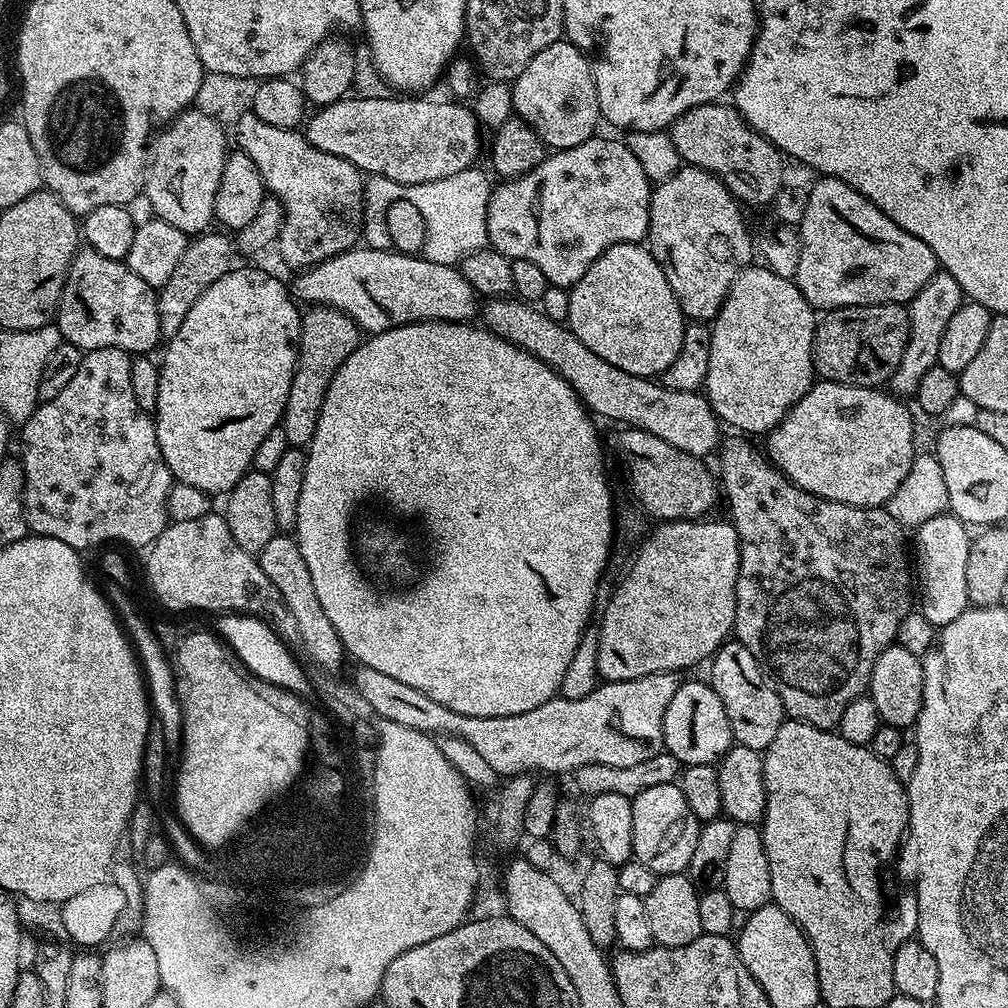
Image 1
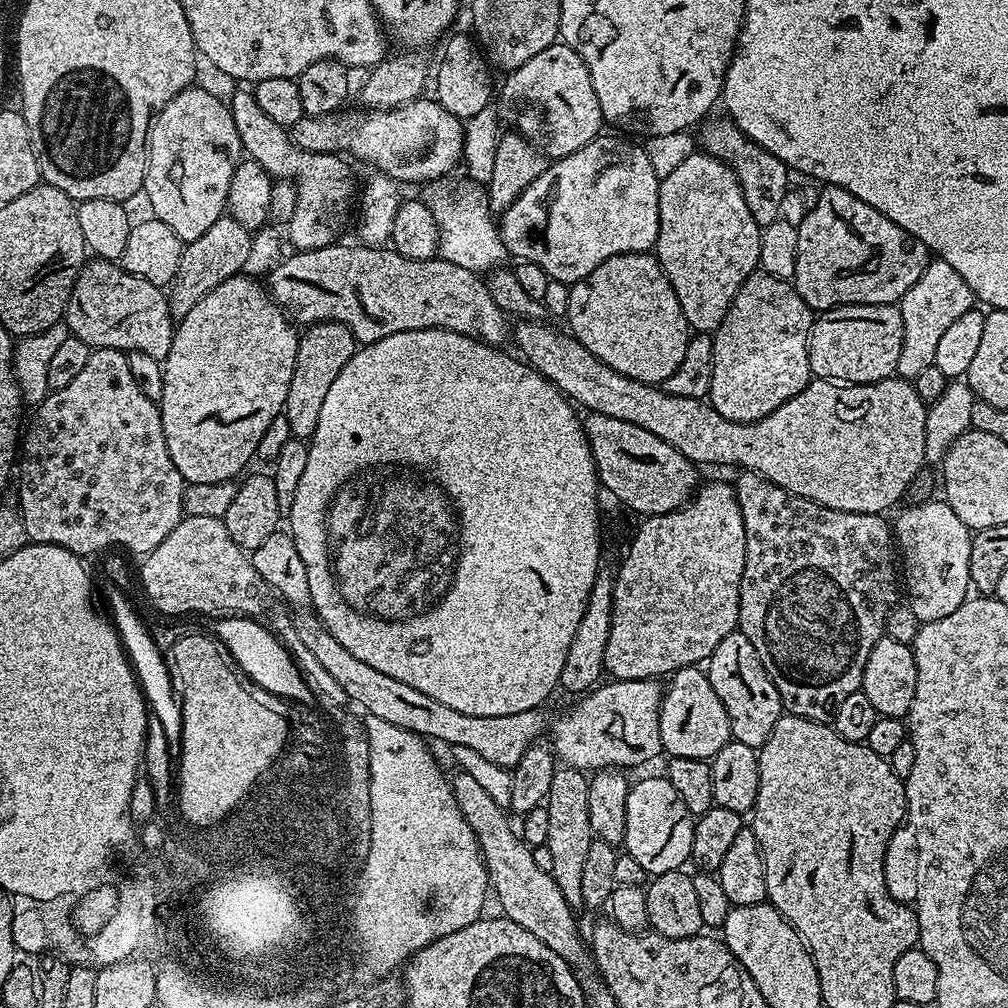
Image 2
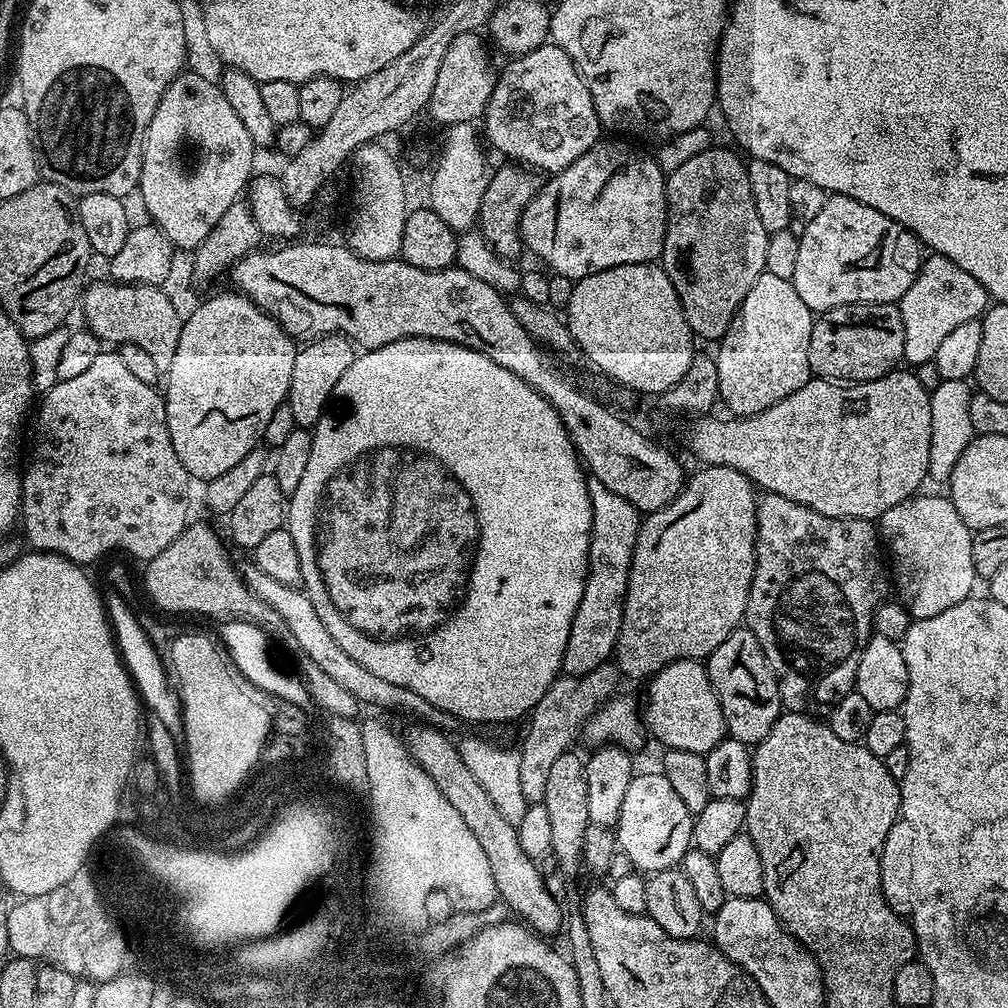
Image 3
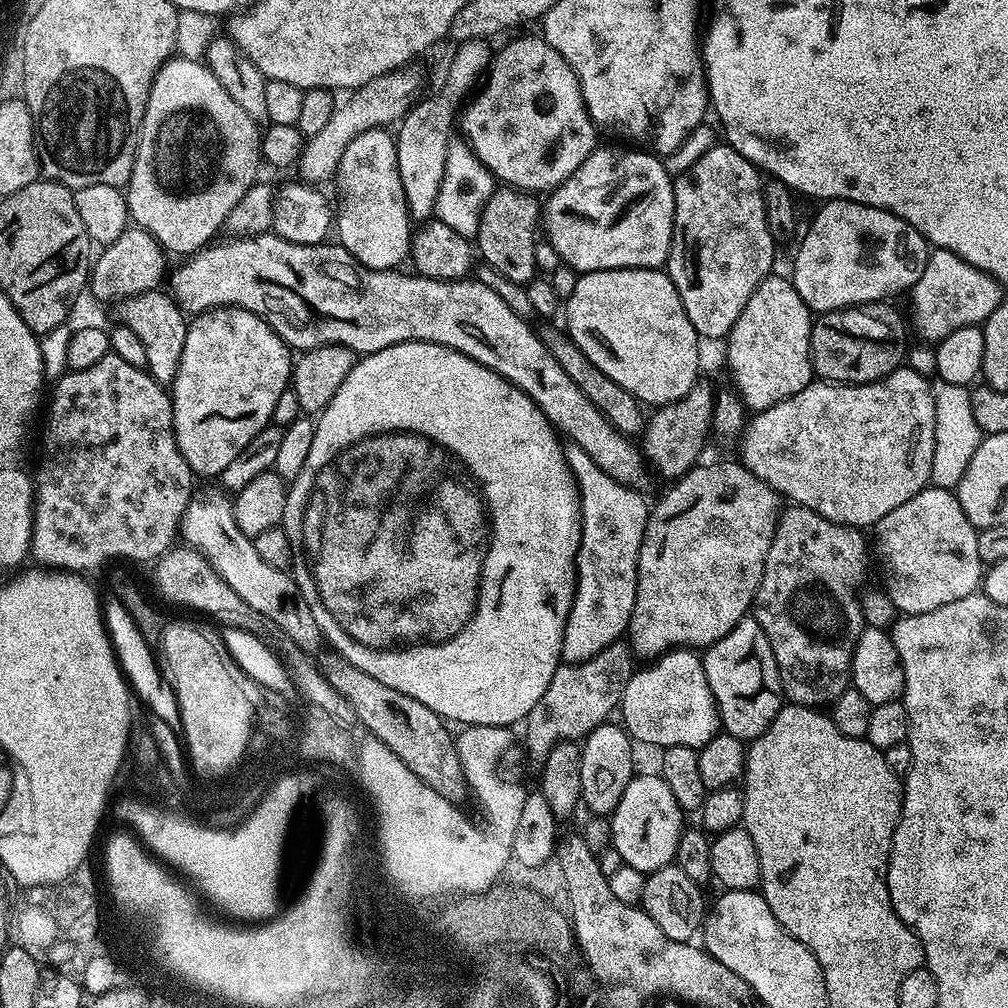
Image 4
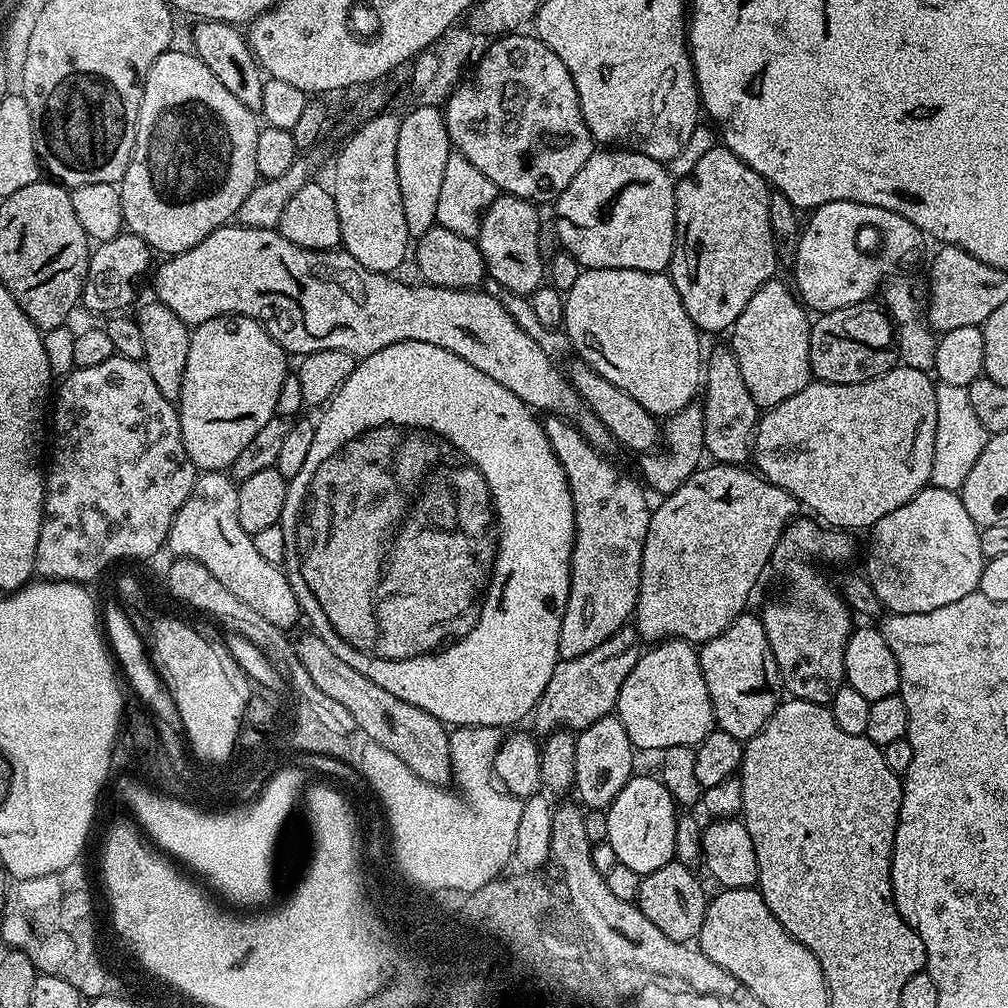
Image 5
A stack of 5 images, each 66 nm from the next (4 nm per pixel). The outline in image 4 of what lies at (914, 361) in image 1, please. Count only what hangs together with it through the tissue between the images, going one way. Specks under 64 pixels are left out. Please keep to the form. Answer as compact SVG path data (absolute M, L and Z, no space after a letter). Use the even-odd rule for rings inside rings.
M932 248L928 253L926 270L922 270L922 278L918 278L918 282L910 290L911 331L916 331L924 339L921 341L939 342L946 338L946 334L954 334L954 330L983 325L984 320L990 318L990 314L994 314L994 310L1000 305L1000 292L1002 286L987 272L970 266L970 262L958 258L958 254L950 250Z

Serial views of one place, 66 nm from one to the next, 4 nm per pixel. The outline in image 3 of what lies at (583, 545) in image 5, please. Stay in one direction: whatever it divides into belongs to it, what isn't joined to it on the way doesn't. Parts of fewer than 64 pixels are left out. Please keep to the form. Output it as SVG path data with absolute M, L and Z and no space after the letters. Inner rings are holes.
M589 479L588 493L592 503L592 541L588 547L588 577L582 590L582 602L578 602L574 622L570 626L570 638L566 638L562 665L563 675L566 676L590 674L590 670L596 670L598 666L607 664L613 659L618 642L618 630L622 626L622 610L632 569L632 551L636 545L636 535L642 519L642 513L633 504L626 502L626 498L614 494L614 490L608 490L598 480Z

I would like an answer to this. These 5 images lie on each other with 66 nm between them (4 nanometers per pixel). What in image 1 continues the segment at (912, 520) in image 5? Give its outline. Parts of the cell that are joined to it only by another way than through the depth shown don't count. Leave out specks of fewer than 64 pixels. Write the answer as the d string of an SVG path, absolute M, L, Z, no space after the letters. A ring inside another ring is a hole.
M935 516L915 529L914 576L918 581L918 610L935 628L942 629L969 608L966 594L966 554L970 532L958 517Z

